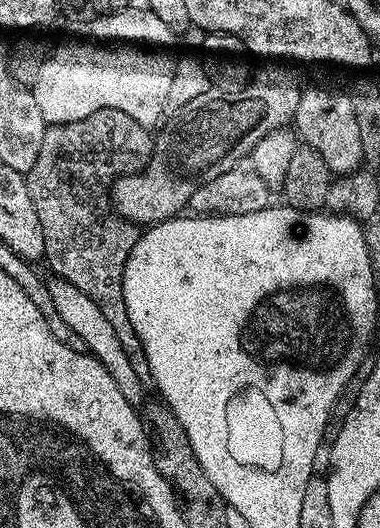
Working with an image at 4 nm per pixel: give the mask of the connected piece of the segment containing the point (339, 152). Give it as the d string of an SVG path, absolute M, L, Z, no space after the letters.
M308 89L302 92L299 107L293 116L295 132L308 148L319 151L330 174L352 173L363 161L363 142L359 140L359 123L349 93L337 89Z

